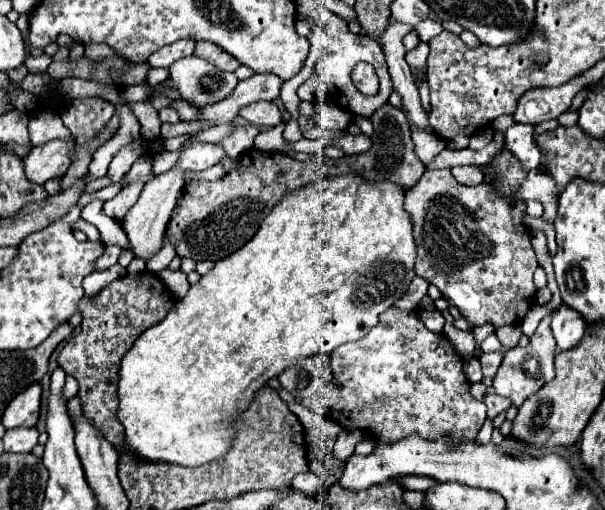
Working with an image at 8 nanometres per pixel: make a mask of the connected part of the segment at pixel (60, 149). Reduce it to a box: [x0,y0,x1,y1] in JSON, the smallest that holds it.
[24,139,70,185]

